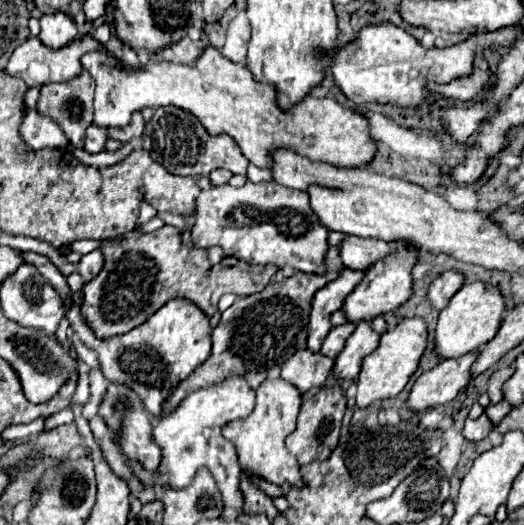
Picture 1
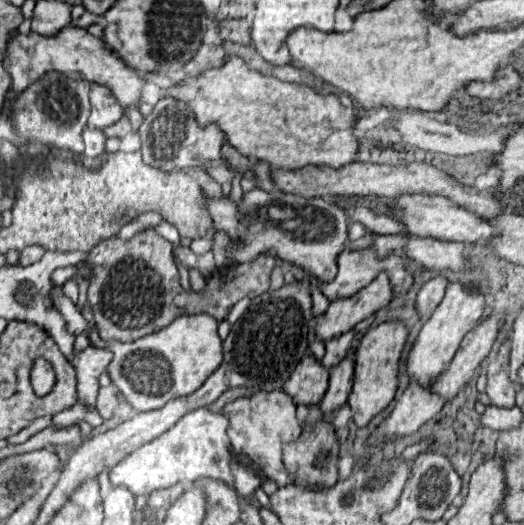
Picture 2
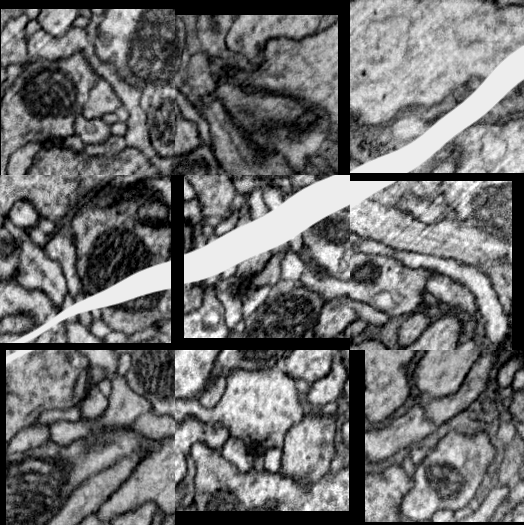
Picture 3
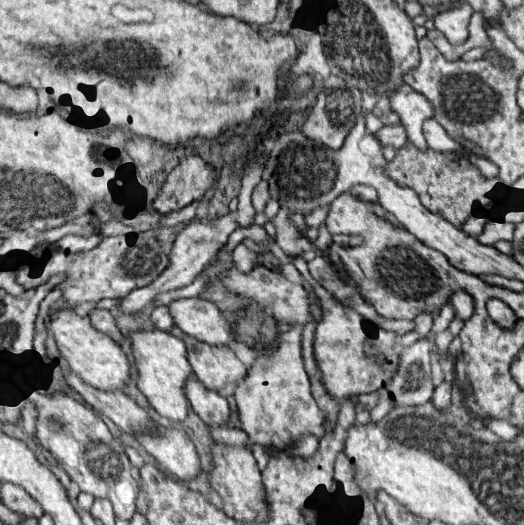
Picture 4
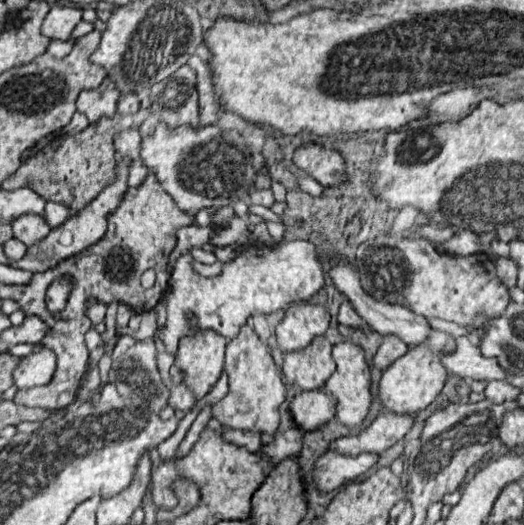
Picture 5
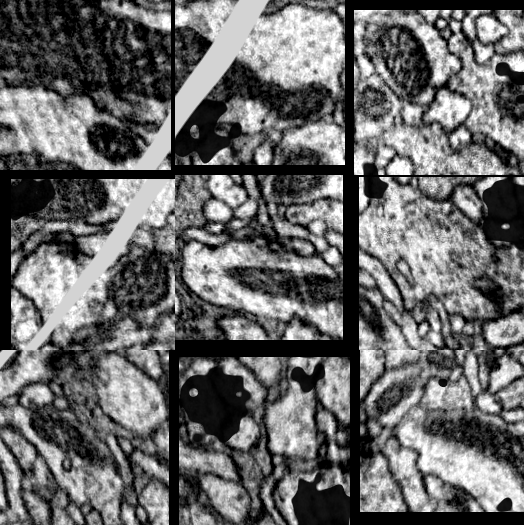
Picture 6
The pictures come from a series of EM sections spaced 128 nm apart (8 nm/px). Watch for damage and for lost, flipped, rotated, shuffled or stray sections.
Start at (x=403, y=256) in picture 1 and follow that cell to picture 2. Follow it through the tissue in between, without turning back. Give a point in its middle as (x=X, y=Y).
(x=341, y=315)

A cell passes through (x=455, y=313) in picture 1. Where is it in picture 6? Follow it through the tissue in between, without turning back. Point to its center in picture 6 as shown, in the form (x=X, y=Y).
(x=130, y=400)

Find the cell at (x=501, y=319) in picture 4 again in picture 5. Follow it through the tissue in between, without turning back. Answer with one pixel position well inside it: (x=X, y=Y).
(x=57, y=298)

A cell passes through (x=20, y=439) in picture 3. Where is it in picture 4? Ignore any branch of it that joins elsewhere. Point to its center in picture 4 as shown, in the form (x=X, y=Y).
(x=503, y=430)

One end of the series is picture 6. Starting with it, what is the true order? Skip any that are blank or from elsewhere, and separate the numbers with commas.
6, 5, 4, 3, 2, 1

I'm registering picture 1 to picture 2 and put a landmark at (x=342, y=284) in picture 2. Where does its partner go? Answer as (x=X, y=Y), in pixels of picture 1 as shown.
(x=344, y=283)

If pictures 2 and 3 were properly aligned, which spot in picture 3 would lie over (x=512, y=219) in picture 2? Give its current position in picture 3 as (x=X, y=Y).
(x=499, y=240)

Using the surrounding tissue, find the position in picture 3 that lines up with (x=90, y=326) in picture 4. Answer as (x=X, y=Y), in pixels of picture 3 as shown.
(x=412, y=346)

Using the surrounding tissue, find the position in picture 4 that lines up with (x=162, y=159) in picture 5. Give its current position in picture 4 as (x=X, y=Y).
(x=341, y=163)

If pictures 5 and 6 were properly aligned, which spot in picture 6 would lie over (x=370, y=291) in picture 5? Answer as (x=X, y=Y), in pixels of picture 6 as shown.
(x=171, y=300)

